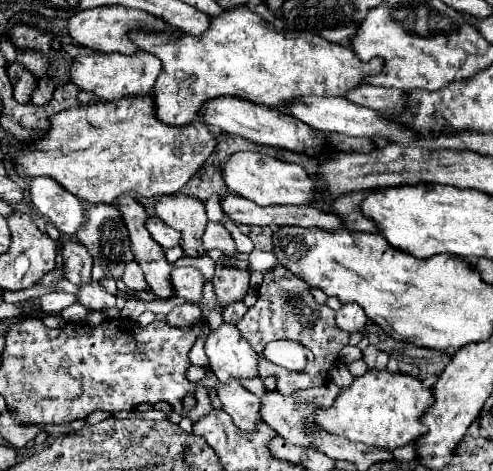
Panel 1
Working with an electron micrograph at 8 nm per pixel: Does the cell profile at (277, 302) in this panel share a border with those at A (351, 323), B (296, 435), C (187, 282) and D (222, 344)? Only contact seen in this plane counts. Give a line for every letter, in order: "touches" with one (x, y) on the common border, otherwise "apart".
A: touches (337, 324)
B: touches (300, 389)
C: apart
D: touches (251, 347)

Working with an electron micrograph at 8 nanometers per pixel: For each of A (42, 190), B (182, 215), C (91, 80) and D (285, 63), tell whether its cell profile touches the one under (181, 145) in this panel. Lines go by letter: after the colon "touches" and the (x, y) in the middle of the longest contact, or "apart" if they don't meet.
A: touches (57, 183)
B: touches (166, 194)
C: touches (123, 96)
D: touches (164, 121)

